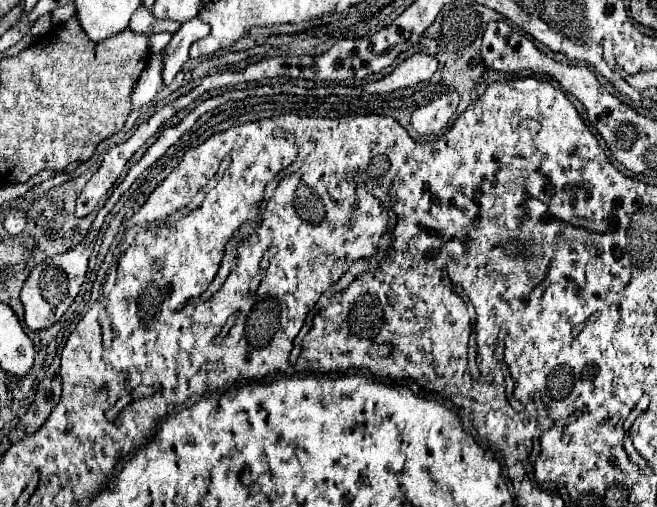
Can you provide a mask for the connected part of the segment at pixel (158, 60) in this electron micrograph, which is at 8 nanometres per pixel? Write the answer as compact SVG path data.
M165 51L157 54L152 54L148 63L137 80L131 95L130 100L132 109L137 109L145 104L152 102L158 90L163 85L161 77L162 59Z

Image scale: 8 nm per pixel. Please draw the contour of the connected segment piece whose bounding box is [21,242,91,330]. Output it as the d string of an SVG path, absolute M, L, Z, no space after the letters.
M81 242L79 246L75 246L63 254L47 258L45 262L37 264L31 270L31 274L25 280L23 290L21 290L21 302L23 302L23 310L25 310L27 328L43 330L47 326L53 326L63 316L63 312L73 302L73 298L79 294L79 288L85 280L89 254L91 254L91 248Z

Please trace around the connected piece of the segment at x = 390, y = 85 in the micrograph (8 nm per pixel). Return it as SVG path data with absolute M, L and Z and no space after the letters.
M417 52L411 58L405 58L391 74L387 74L381 80L375 82L367 82L367 90L375 92L375 94L383 94L383 92L391 92L391 90L399 90L405 86L413 86L417 82L427 82L437 70L437 58L431 54L423 54Z

